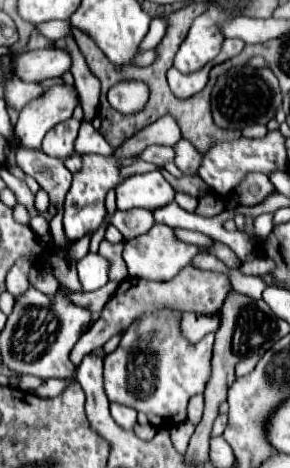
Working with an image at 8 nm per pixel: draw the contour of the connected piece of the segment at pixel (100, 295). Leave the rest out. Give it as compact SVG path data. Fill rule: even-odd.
M109 281L104 287L96 291L77 294L77 292L71 292L71 290L65 290L65 294L67 294L67 298L69 298L73 304L89 310L91 314L101 314L103 306L105 306L109 298L113 296L118 285L117 282Z

